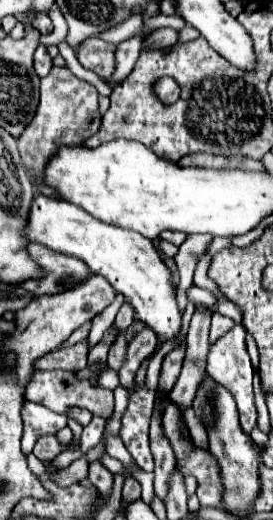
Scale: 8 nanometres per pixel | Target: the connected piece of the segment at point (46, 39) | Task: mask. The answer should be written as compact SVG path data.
M59 16L59 26L55 26L55 30L53 30L51 34L41 36L39 42L43 42L45 46L49 46L49 44L59 44L59 42L65 38L65 34L67 34L67 22L65 22L63 16Z

